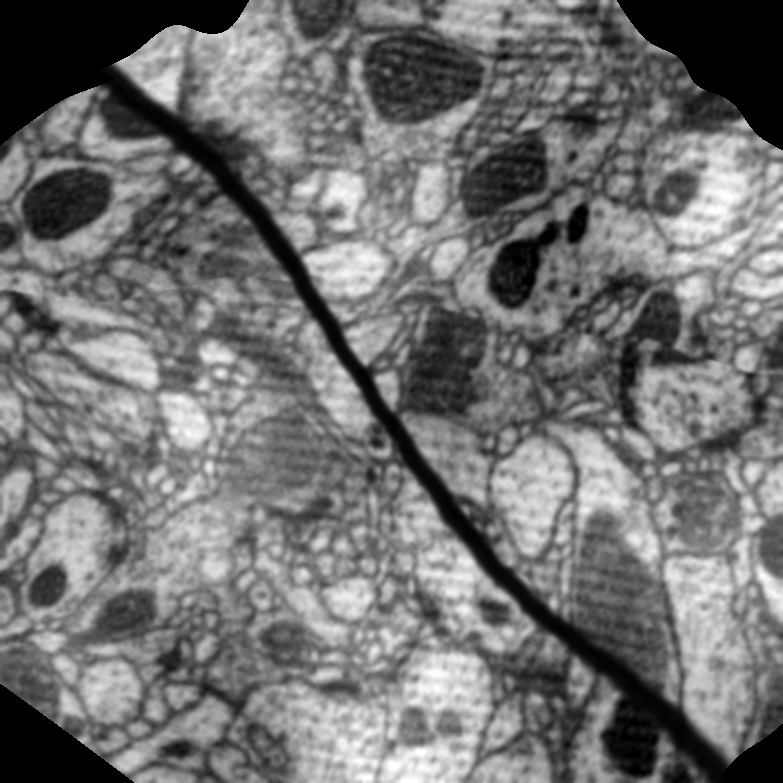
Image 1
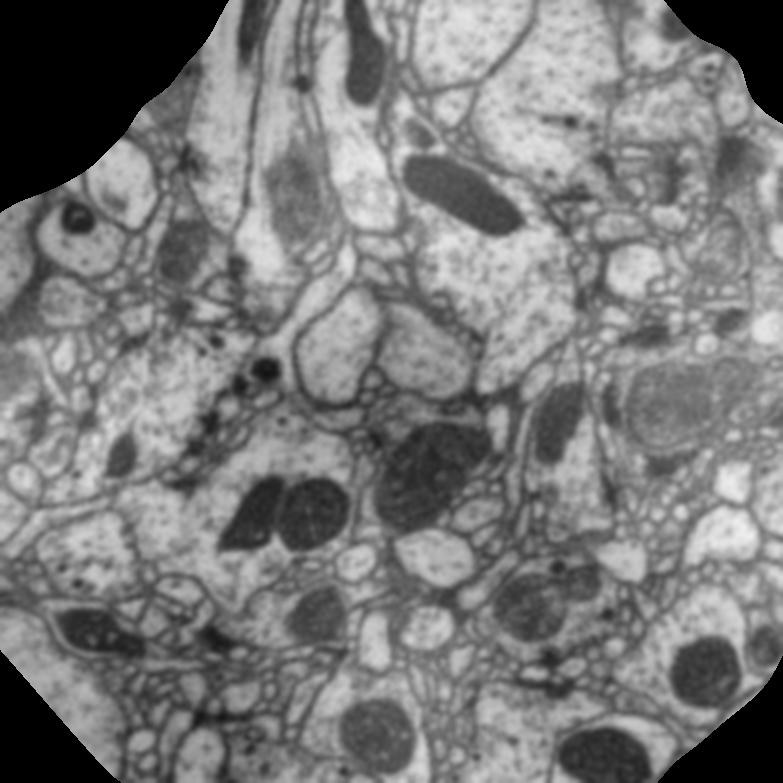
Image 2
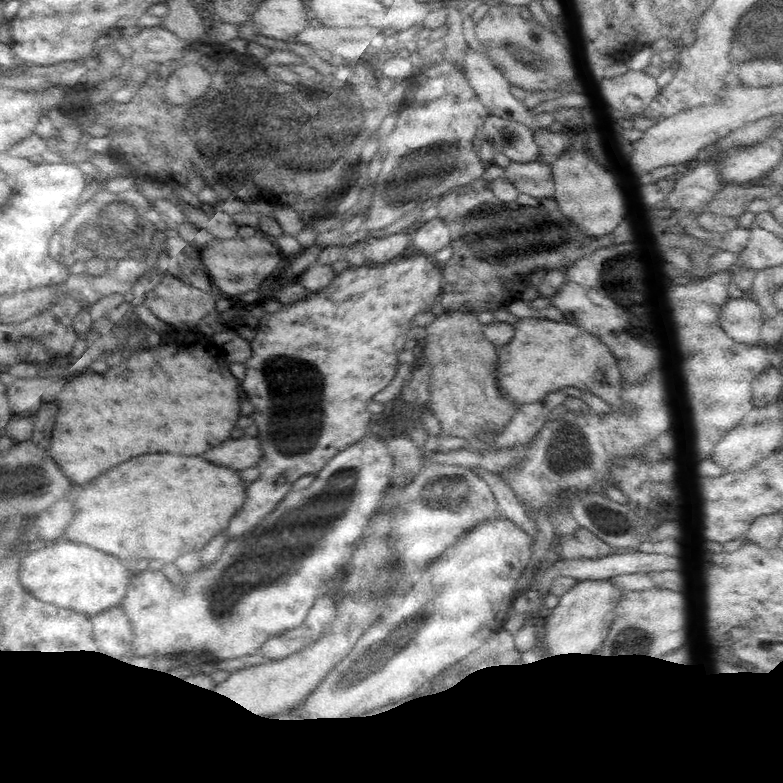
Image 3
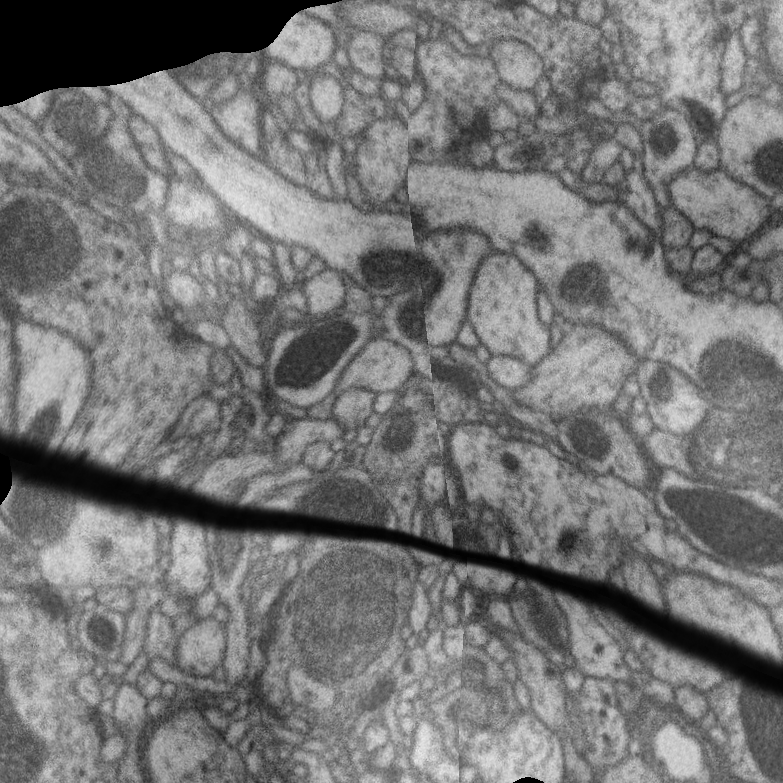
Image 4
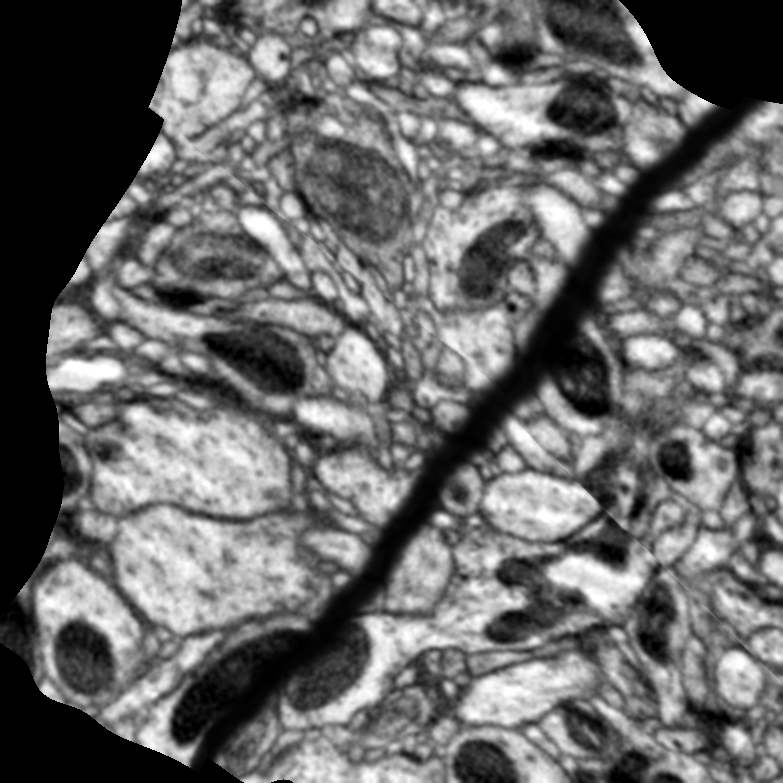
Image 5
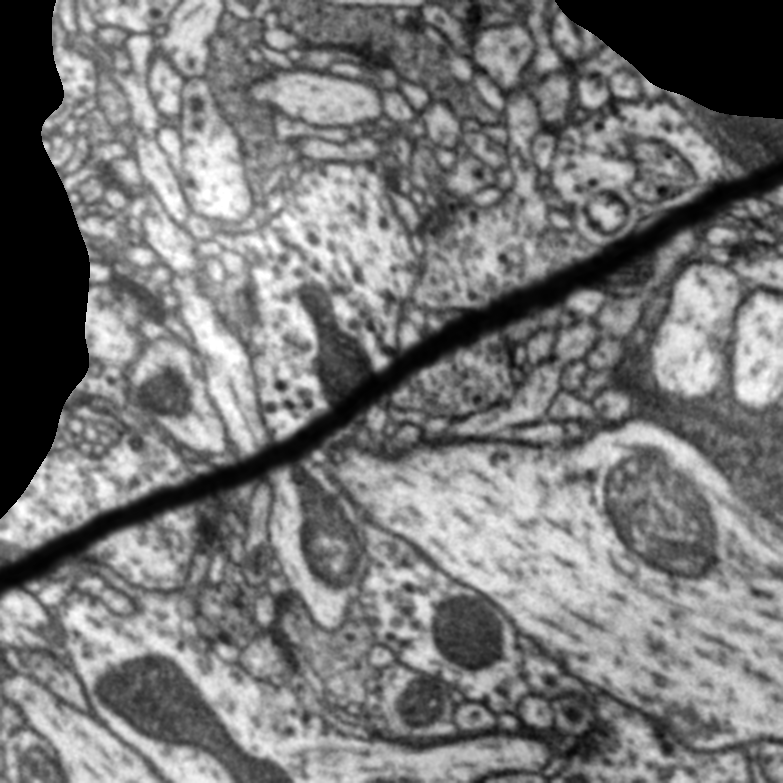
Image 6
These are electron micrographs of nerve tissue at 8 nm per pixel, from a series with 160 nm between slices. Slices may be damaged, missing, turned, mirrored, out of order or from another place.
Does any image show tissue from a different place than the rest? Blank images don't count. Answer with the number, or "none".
6

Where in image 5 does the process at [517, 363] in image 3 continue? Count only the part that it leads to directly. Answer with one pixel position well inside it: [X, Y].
[536, 509]

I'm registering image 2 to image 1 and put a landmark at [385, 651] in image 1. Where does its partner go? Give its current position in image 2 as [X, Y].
[614, 202]

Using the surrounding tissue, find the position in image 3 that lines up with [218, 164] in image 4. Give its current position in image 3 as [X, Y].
[744, 148]

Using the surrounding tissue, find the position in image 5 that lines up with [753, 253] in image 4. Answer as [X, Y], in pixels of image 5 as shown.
[410, 707]

